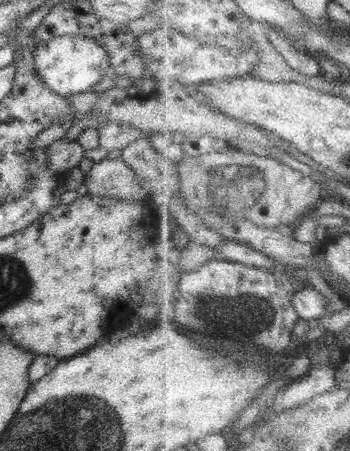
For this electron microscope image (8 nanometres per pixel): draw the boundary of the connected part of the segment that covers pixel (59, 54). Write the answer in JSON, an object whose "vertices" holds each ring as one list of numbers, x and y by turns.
{"vertices":[[83,34,55,35,50,40,40,40,34,58,36,75,42,79,46,89,64,97,92,91,104,76,113,73,107,52,93,38]]}

